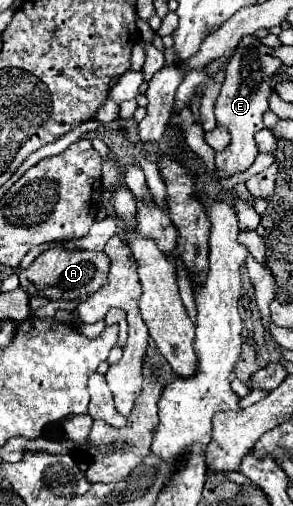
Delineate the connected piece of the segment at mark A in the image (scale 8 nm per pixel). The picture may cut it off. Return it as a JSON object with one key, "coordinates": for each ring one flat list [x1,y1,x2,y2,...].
{"coordinates":[[51,247,45,253,41,253,29,267,19,271,19,285,29,291,29,295,43,295,51,301,71,301,83,295,93,295,101,289,103,281,107,281,107,269,109,269,109,257,103,251,83,251,75,249,69,251,65,247]]}

